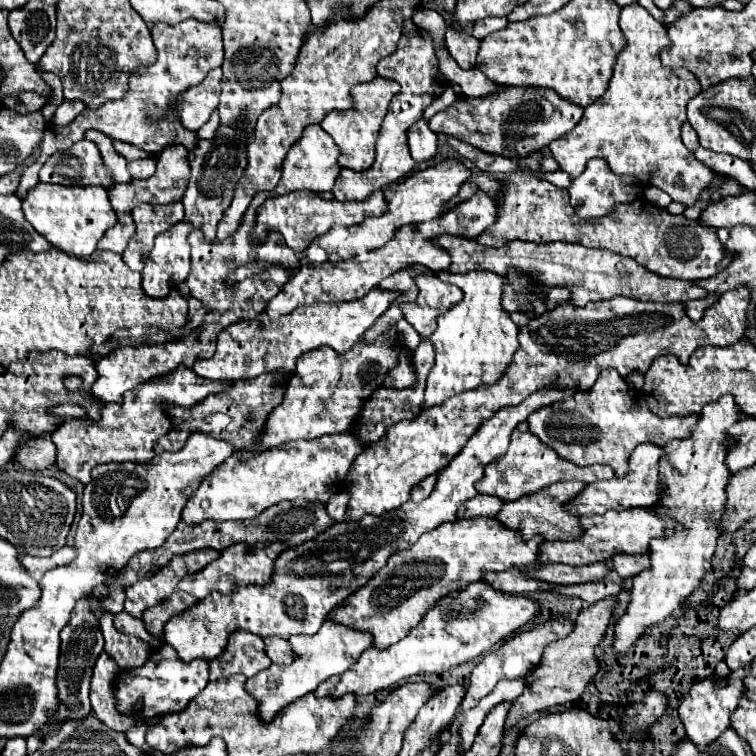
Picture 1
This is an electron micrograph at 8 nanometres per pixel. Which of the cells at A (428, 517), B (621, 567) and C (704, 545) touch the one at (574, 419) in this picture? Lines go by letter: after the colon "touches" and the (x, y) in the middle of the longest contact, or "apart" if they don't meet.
A: touches (551, 403)
B: apart
C: touches (684, 438)

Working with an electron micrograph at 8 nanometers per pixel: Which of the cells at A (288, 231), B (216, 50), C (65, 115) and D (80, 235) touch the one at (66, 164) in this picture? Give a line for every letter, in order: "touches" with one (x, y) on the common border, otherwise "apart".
A: apart
B: touches (53, 153)
C: apart
D: touches (73, 185)

